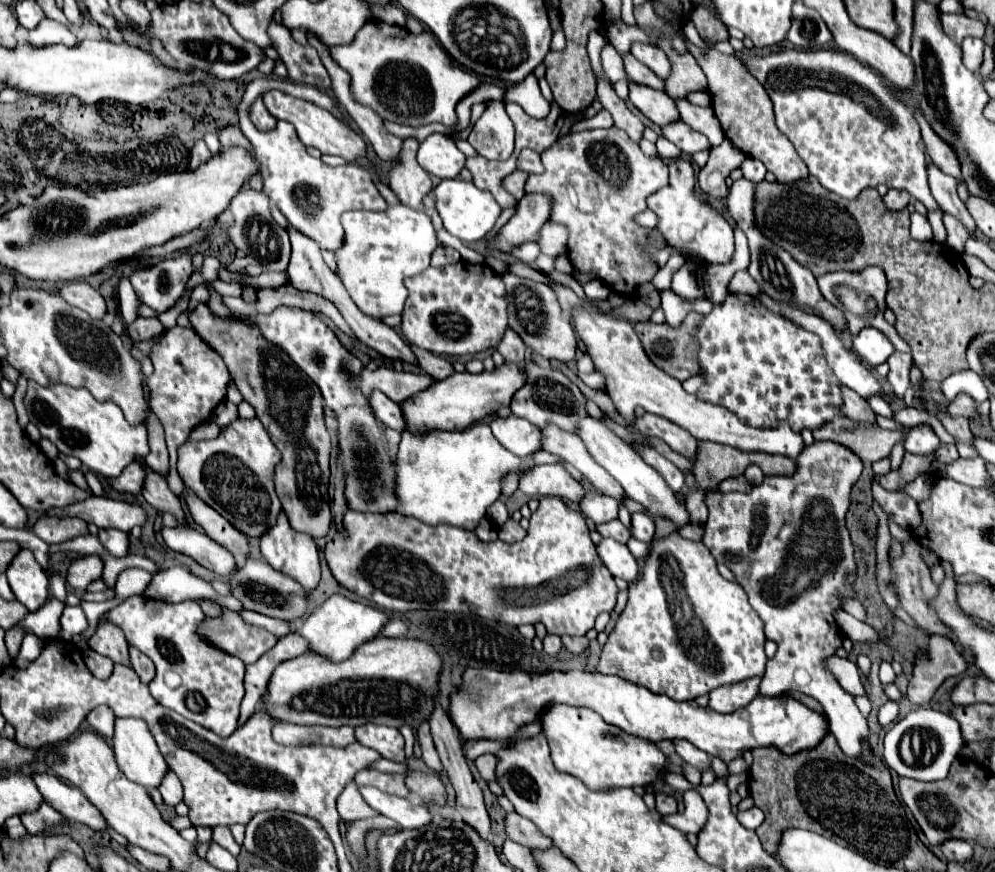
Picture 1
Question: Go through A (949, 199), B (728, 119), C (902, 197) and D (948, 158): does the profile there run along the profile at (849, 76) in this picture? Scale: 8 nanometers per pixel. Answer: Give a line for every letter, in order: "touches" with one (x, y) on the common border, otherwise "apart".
A: touches (930, 189)
B: touches (773, 113)
C: touches (902, 190)
D: touches (921, 136)

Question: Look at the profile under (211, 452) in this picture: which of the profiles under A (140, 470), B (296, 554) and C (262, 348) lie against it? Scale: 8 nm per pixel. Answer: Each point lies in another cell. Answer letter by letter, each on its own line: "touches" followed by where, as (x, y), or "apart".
A: apart
B: touches (270, 526)
C: touches (277, 464)

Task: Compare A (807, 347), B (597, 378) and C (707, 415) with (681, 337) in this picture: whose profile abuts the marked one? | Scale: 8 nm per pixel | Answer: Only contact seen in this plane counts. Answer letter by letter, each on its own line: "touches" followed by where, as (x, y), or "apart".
A: touches (697, 345)
B: apart
C: touches (649, 358)

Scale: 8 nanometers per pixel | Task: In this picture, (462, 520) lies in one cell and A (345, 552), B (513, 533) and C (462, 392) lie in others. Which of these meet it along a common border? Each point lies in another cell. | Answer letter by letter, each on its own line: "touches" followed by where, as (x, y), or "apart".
A: touches (431, 524)
B: apart
C: touches (441, 430)

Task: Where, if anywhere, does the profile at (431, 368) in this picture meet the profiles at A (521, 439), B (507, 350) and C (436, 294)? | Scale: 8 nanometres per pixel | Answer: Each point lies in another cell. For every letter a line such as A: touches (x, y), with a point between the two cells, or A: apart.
A: apart
B: apart
C: touches (431, 352)

